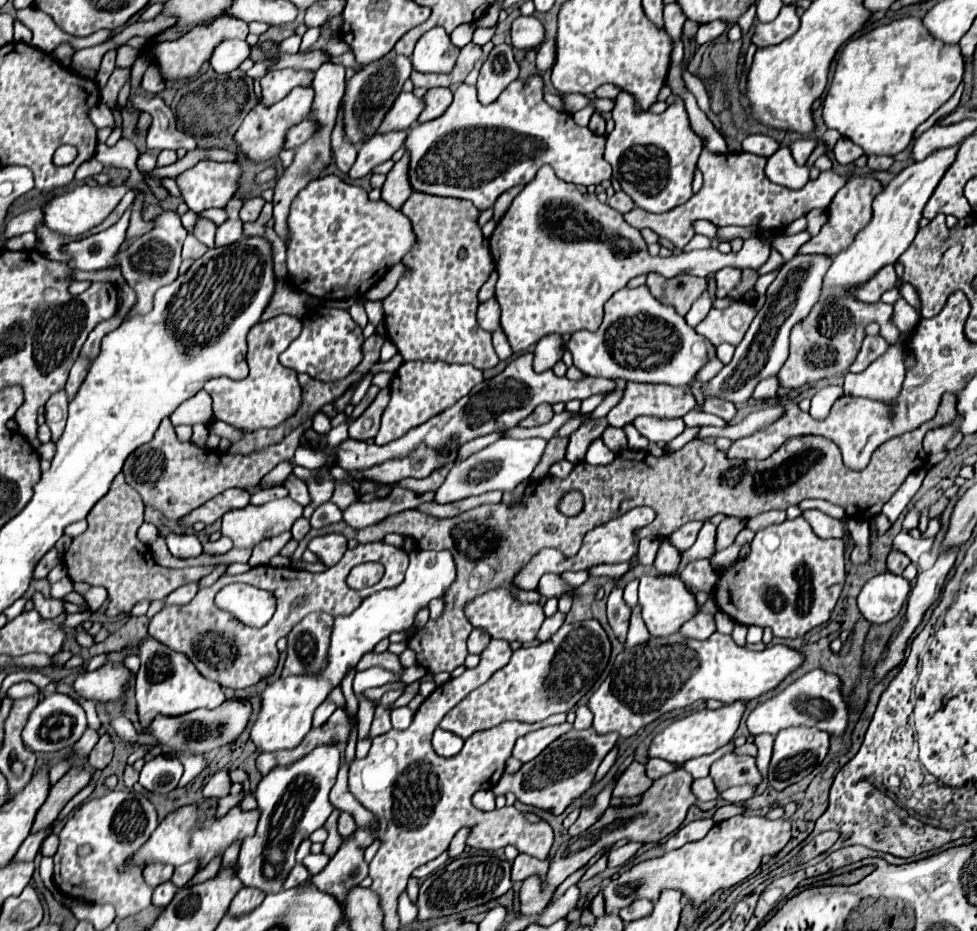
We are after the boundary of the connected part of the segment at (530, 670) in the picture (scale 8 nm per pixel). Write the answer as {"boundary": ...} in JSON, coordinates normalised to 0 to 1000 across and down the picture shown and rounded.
{"boundary":[[[613,667],[576,669],[562,689],[529,697],[517,716],[507,721],[501,731],[482,742],[453,770],[451,783],[478,794],[486,785],[503,783],[519,772],[550,777],[566,766],[582,764],[613,729],[623,712],[623,704],[625,691]]]}

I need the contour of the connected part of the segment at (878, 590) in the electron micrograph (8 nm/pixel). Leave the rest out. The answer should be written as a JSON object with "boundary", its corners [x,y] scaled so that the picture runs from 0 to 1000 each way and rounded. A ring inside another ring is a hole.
{"boundary":[[[906,613],[904,618],[896,618],[892,624],[887,624],[887,628],[881,633],[879,643],[877,643],[879,656],[892,669],[908,669],[920,661],[930,637],[932,637],[932,626],[924,618],[916,618],[912,613]]]}

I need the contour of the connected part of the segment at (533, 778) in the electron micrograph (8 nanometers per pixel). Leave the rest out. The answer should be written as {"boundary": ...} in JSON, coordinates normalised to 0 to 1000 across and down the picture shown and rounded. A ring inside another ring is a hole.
{"boundary":[[[584,783],[572,796],[566,796],[552,813],[537,820],[527,832],[515,832],[504,845],[508,855],[517,852],[527,852],[527,856],[537,865],[548,865],[554,869],[564,869],[568,873],[576,873],[578,867],[593,856],[597,850],[601,850],[609,837],[609,828],[617,813],[625,807],[625,802],[632,798],[632,787],[611,789],[609,783],[591,785]]]}

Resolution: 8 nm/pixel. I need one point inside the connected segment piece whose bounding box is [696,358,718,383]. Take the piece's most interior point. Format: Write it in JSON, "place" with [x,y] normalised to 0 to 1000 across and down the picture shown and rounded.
{"place":[726,398]}

